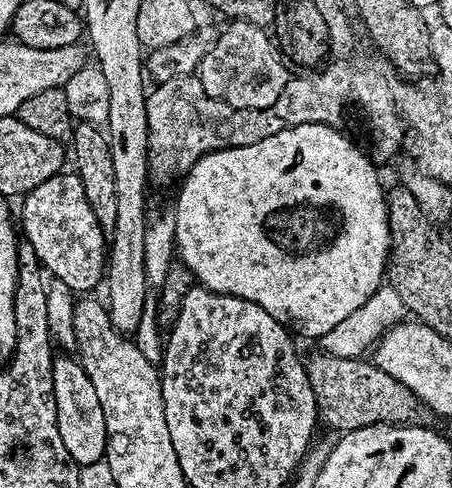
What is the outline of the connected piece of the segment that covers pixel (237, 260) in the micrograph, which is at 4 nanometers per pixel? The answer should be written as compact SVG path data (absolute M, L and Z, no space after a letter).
M302 124L281 130L273 138L265 138L256 144L240 148L222 148L219 152L210 152L203 156L186 173L183 189L179 192L179 201L175 204L175 247L178 259L194 275L202 287L217 294L240 296L257 306L261 306L271 317L292 333L322 338L337 326L337 322L349 318L357 306L365 306L368 298L384 283L387 271L387 253L391 250L391 231L387 221L387 196L383 184L379 181L379 172L371 165L371 160L351 144L347 136L339 133L338 127L330 124Z

